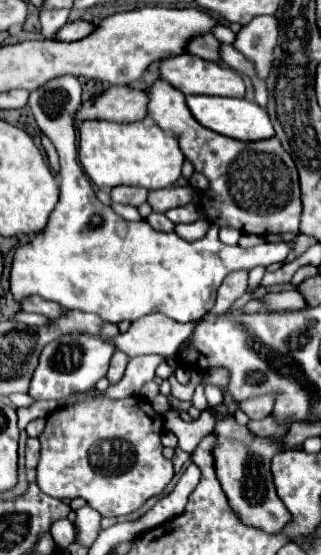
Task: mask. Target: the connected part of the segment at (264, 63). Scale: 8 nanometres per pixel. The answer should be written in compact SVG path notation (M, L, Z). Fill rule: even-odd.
M256 16L252 22L242 26L234 46L256 64L260 78L268 78L272 68L272 48L278 40L278 24L274 16Z

